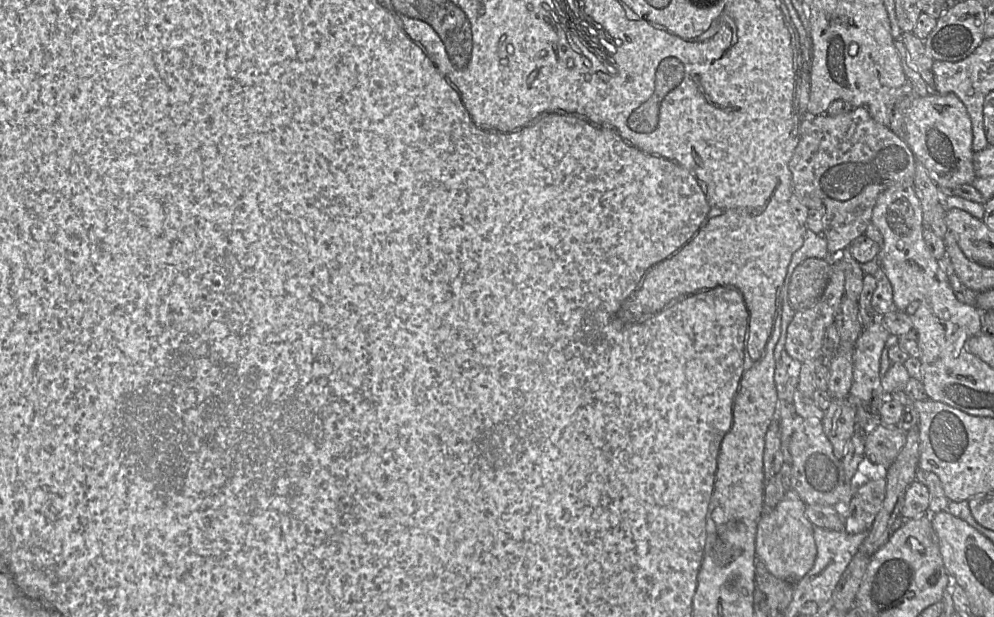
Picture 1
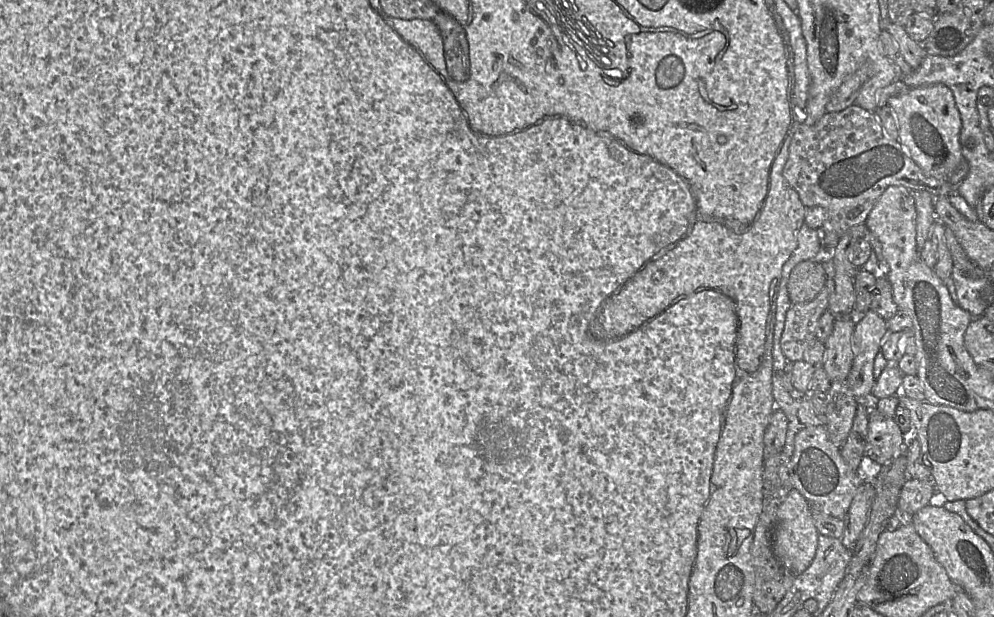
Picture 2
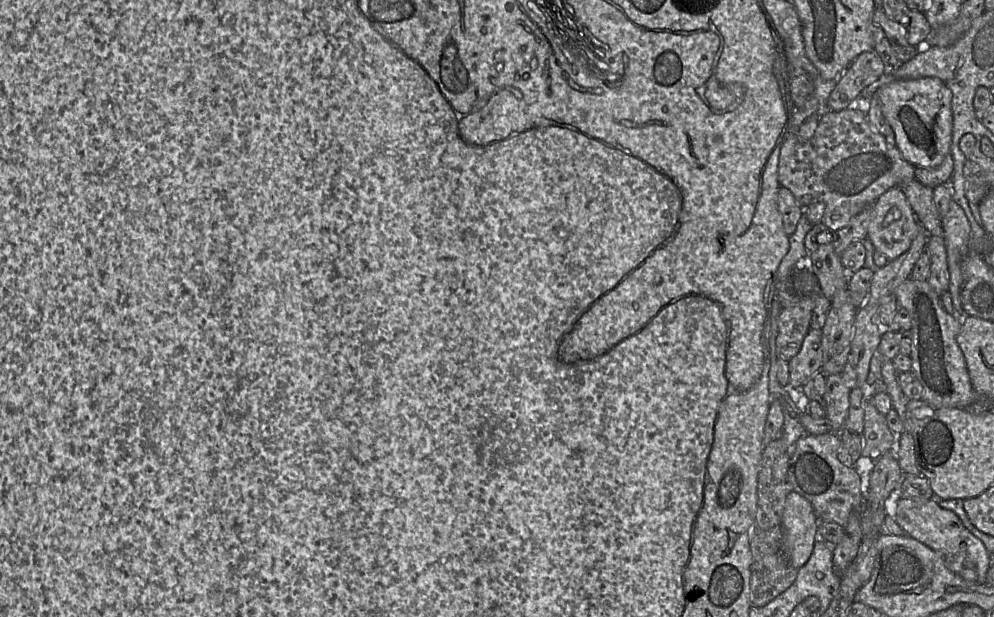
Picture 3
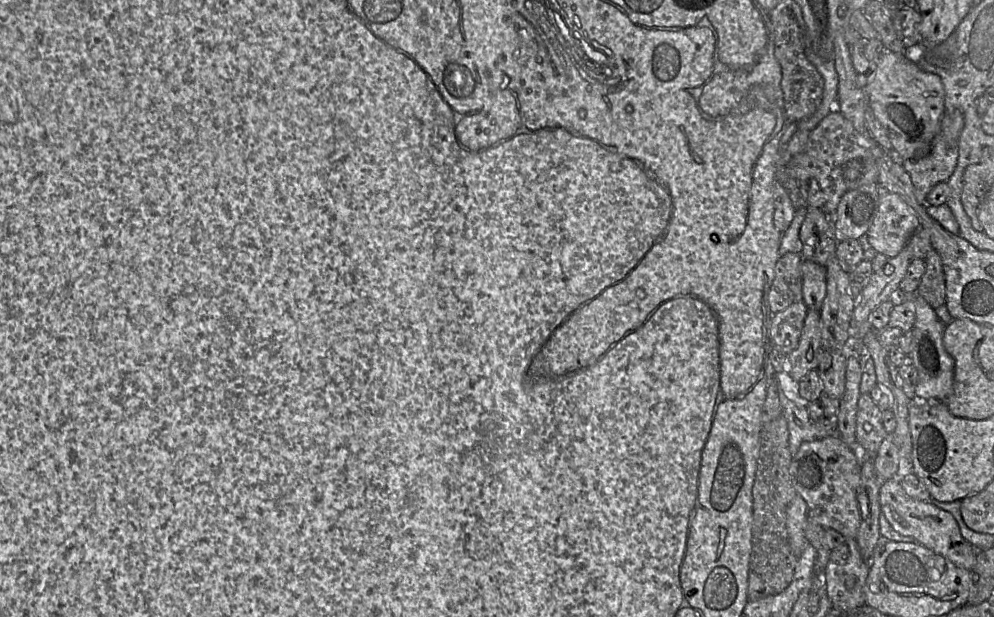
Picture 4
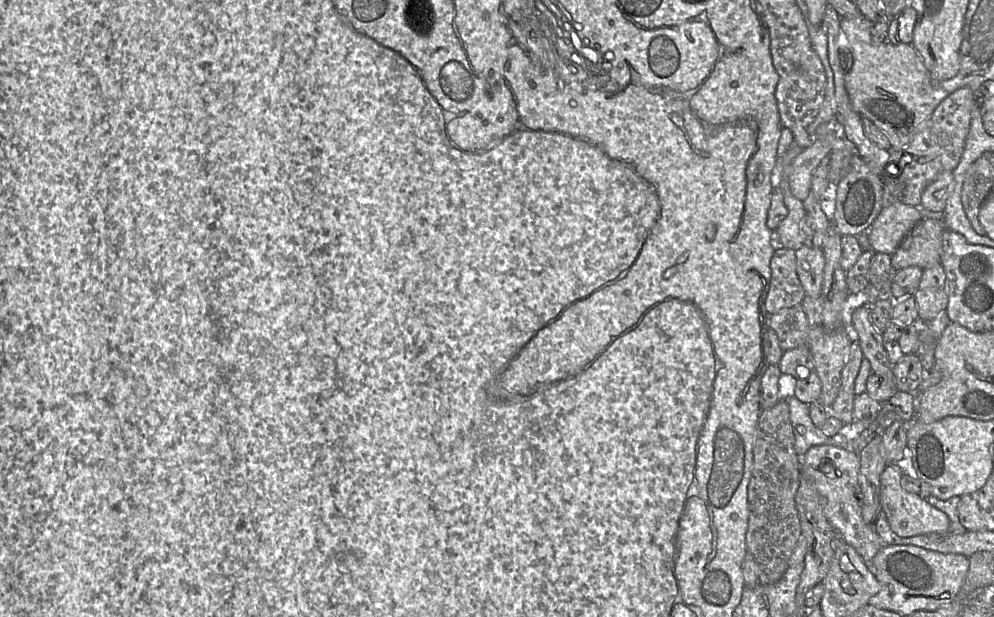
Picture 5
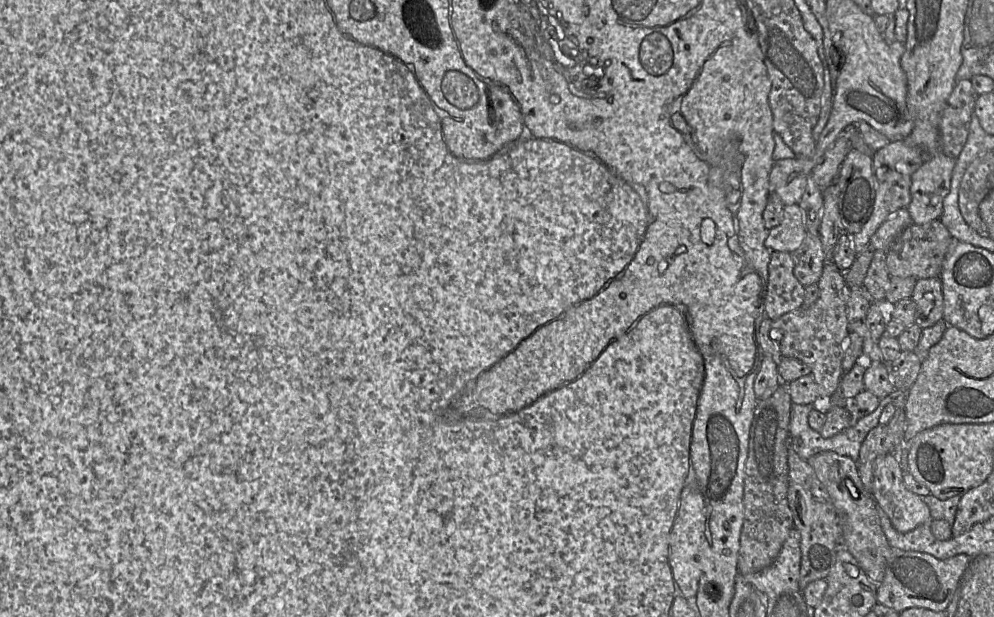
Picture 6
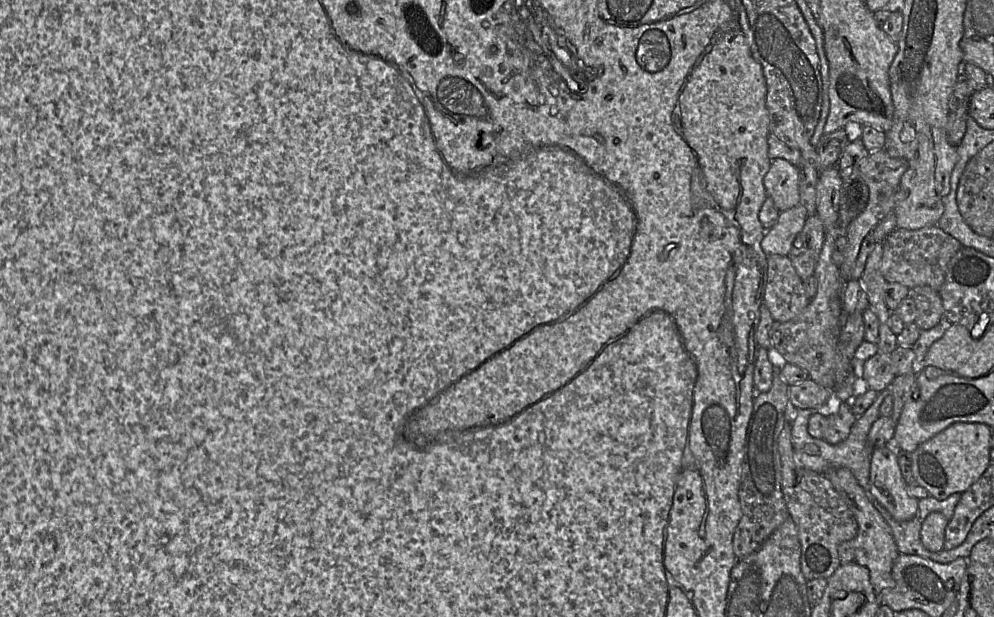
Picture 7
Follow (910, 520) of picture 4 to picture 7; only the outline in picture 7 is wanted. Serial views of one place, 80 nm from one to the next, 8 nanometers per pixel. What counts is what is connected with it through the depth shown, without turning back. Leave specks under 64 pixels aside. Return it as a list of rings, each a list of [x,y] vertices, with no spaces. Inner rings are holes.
[[[893,445],[872,451],[869,488],[870,497],[876,499],[896,521],[909,521],[917,514],[918,499],[908,493]]]

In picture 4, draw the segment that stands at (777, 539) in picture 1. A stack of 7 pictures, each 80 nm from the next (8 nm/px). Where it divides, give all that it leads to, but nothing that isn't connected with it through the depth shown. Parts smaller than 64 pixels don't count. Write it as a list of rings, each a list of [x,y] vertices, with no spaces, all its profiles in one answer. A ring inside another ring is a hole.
[[[795,495],[787,508],[786,527],[792,552],[798,558],[804,552],[809,542],[805,537],[808,520],[808,506],[800,495]]]

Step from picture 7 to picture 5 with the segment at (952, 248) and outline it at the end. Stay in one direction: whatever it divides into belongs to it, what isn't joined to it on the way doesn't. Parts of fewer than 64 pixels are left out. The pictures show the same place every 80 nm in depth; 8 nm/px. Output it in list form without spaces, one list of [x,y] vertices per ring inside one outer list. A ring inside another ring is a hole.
[[[919,221],[891,255],[893,270],[899,271],[910,266],[924,270],[941,263],[942,236],[945,230],[943,221]]]

